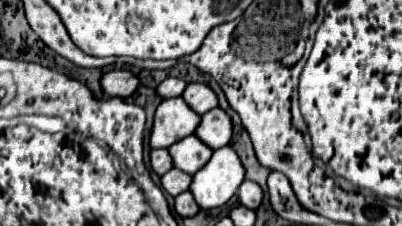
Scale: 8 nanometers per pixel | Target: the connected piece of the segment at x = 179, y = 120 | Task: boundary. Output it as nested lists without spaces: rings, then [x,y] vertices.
[[[183,98],[163,100],[155,112],[151,130],[151,148],[169,148],[171,144],[195,134],[201,116],[189,108]]]

